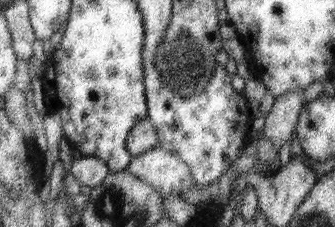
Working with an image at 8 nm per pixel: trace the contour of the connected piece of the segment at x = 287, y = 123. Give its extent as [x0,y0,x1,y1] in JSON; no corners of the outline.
[264,90,304,149]

